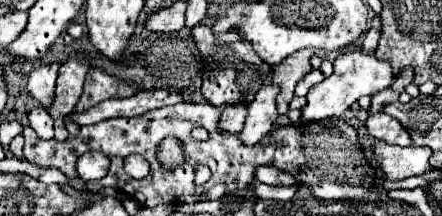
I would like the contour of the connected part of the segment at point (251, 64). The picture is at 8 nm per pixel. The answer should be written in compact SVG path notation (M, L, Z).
M206 21L198 23L192 29L192 37L200 49L202 61L204 61L204 73L202 73L202 87L200 93L204 95L204 99L210 105L222 107L222 105L248 105L256 91L268 83L270 79L270 71L272 67L266 61L260 61L260 57L256 57L256 51L252 49L252 45L248 41L244 41L236 31L230 33L212 33L210 25L206 25Z

